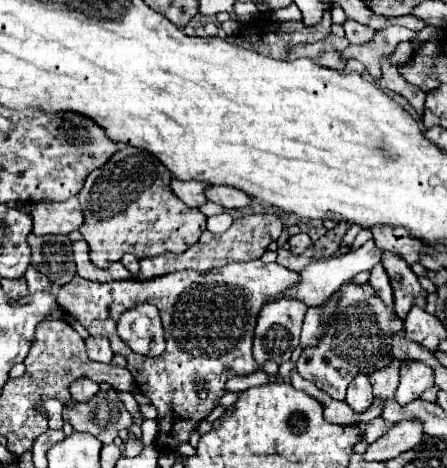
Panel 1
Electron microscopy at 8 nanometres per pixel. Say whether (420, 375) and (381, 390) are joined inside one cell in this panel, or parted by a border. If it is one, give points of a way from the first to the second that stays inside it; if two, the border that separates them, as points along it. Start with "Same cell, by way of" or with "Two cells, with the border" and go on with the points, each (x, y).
Two cells, with the border (394, 399), (395, 392), (398, 388), (398, 379), (400, 379), (400, 363)

